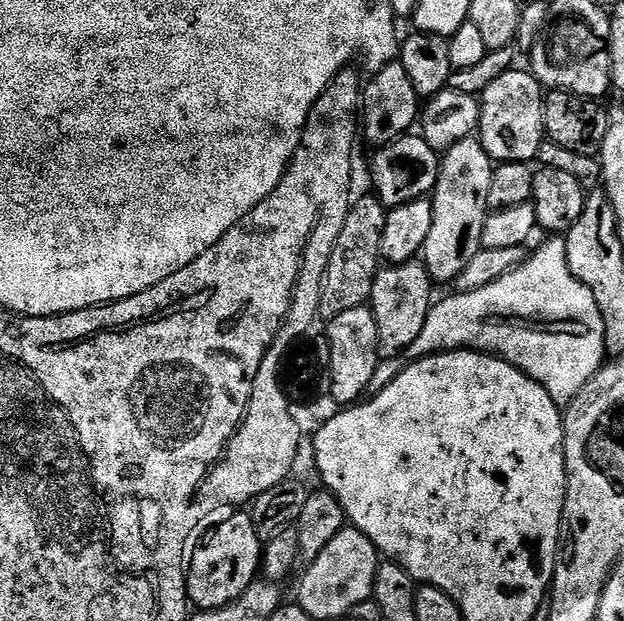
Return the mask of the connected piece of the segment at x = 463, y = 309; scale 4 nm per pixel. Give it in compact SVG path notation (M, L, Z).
M557 235L545 240L549 241L543 242L534 253L532 250L523 264L495 279L495 283L487 283L479 291L454 292L453 297L438 300L430 308L427 323L423 323L423 332L415 343L391 359L378 360L369 393L383 391L411 361L436 353L452 353L455 349L471 349L502 357L535 379L558 407L570 405L606 364L603 315L599 315L595 295L571 275L564 240Z

